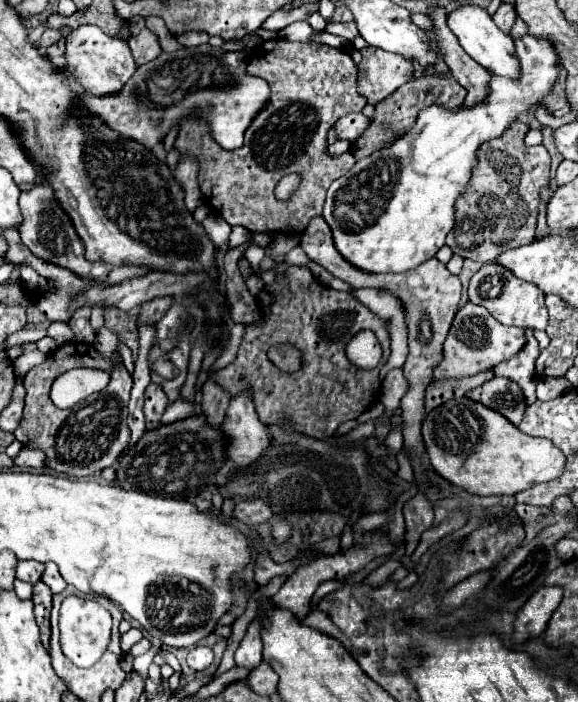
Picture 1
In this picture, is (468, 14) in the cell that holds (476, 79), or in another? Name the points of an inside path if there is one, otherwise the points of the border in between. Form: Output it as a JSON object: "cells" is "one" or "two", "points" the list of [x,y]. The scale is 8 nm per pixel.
{"cells":"two","points":[[447,17],[448,27],[458,38],[462,49],[491,74]]}

